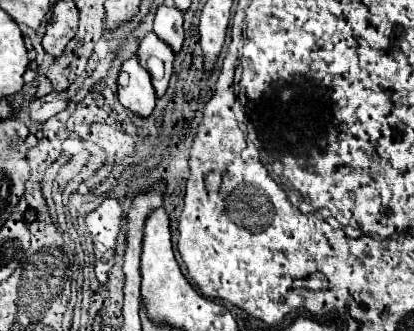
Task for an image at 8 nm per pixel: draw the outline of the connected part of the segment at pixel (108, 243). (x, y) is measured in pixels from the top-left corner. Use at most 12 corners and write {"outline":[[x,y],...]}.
{"outline":[[111,195],[83,215],[101,283],[113,267],[123,211]]}

